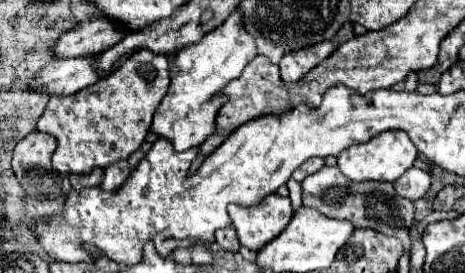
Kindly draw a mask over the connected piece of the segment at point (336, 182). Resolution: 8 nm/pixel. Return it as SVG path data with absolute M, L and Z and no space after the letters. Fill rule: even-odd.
M322 166L302 182L302 204L312 206L324 216L350 220L356 228L372 228L386 236L400 238L408 250L408 230L414 222L414 204L396 194L390 182L354 182L346 178L338 166Z

